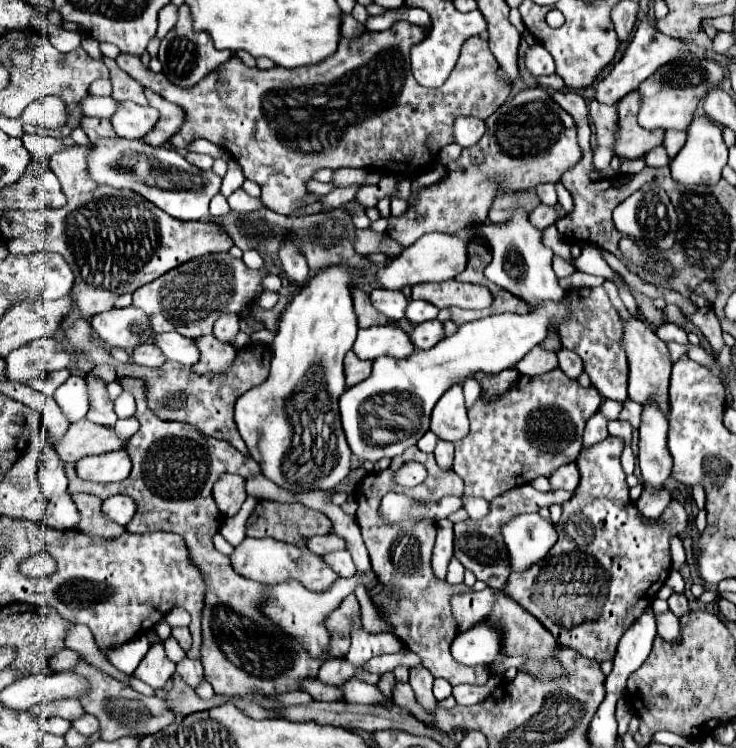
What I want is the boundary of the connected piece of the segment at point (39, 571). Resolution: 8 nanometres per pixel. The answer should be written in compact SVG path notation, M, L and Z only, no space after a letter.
M40 550L34 556L24 558L18 570L28 578L44 578L56 570L56 560L46 550Z

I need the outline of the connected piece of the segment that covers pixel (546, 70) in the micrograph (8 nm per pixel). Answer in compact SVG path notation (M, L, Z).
M534 44L526 50L524 54L524 64L528 68L530 74L534 76L542 76L542 74L554 74L554 60L548 54L548 50L544 50L542 44Z

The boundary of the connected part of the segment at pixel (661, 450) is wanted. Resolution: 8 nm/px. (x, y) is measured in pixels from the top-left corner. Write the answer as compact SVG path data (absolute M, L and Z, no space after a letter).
M644 406L640 424L640 454L638 464L646 484L660 488L672 470L672 456L668 450L668 420L656 406Z

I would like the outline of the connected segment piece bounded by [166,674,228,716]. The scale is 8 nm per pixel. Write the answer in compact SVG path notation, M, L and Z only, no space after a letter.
M178 674L172 680L172 690L166 696L168 706L172 706L172 710L176 710L176 714L180 716L188 716L192 712L200 712L200 710L208 710L212 706L220 706L224 702L228 702L224 696L214 696L210 702L204 702L196 696L196 692L192 688L188 688L182 678L178 678Z

